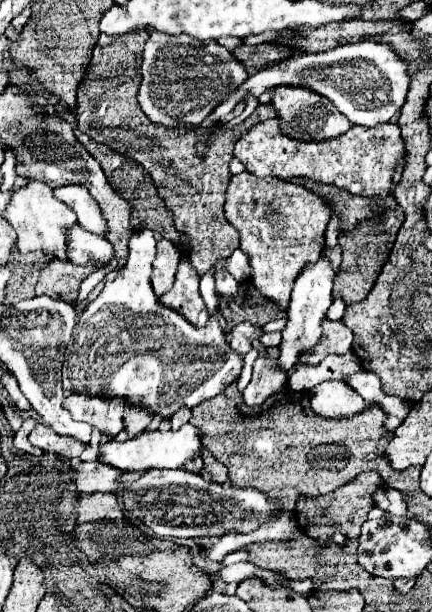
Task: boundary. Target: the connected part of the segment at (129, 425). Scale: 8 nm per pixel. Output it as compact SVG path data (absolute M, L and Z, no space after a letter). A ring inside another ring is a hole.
M127 409L123 413L123 423L125 423L125 431L127 435L137 435L137 433L143 433L145 427L149 425L151 421L151 415L141 411L141 409Z

